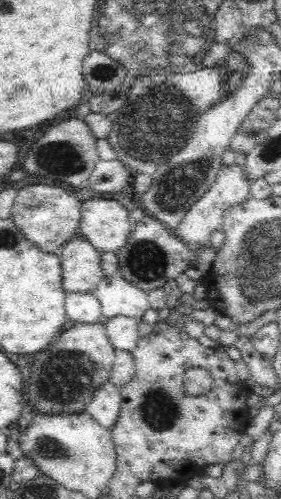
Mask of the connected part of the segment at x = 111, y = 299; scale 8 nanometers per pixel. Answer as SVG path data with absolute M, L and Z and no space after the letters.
M117 274L104 277L94 290L102 308L102 315L113 318L125 315L132 319L141 318L150 307L145 290Z

